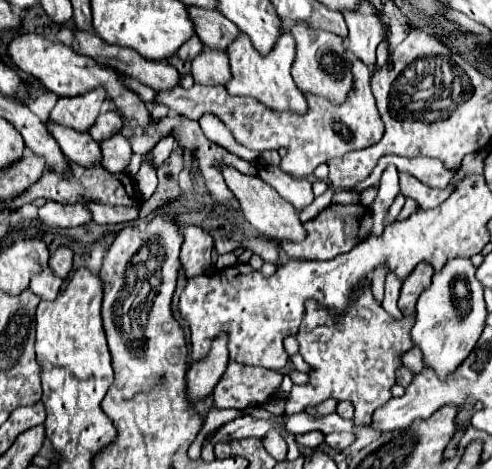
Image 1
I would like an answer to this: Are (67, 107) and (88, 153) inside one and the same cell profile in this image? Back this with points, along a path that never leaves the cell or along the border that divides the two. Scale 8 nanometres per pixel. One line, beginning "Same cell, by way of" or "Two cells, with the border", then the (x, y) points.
Two cells, with the border (49, 119), (51, 121), (57, 122), (58, 124), (61, 124), (62, 126), (74, 127), (74, 130), (88, 131)

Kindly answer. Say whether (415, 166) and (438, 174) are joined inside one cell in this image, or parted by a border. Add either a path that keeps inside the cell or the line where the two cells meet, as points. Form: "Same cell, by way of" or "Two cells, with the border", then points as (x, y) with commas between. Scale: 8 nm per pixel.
Same cell, by way of (428, 166)

